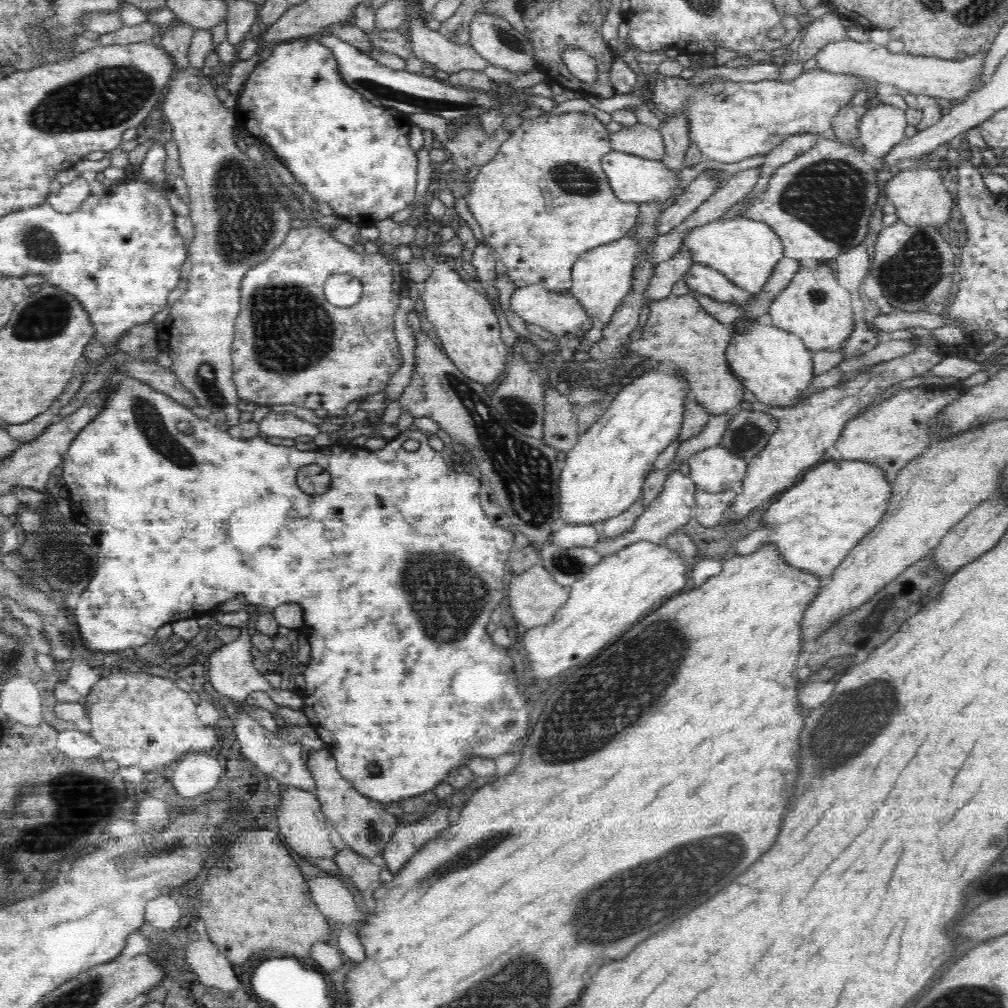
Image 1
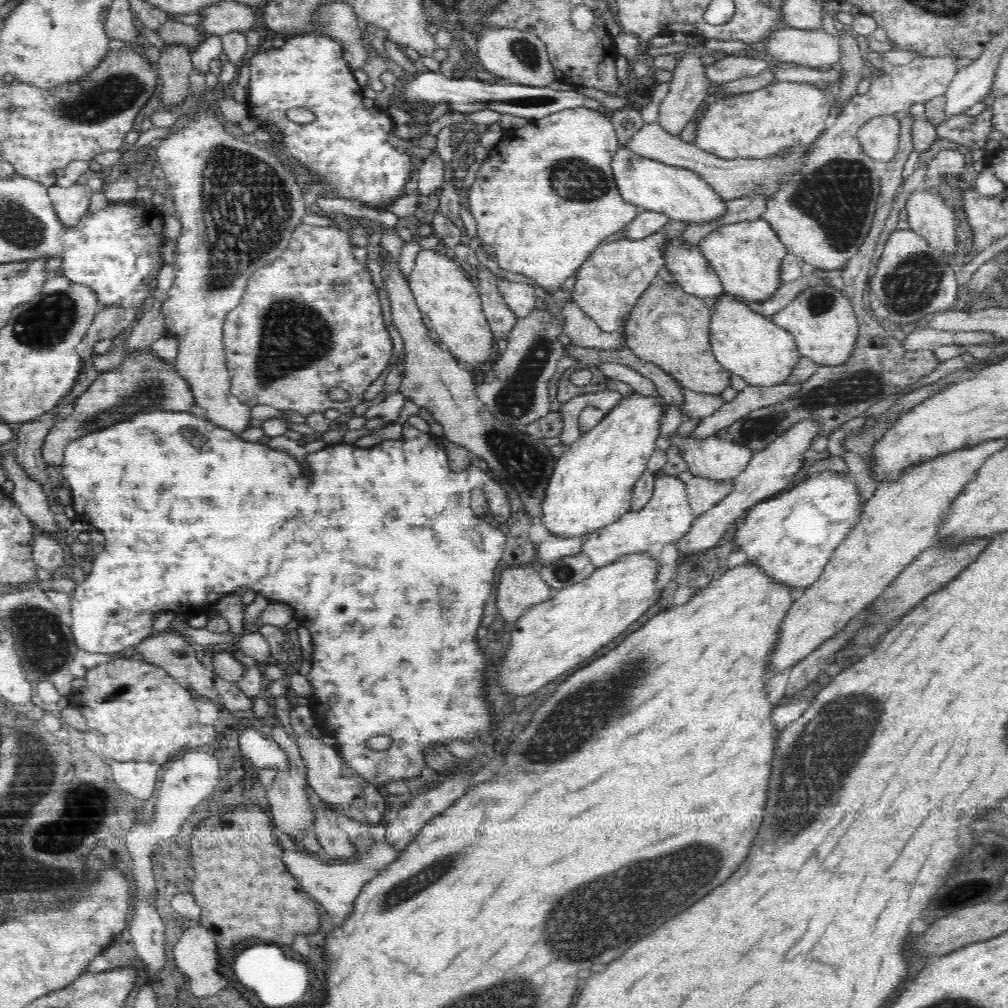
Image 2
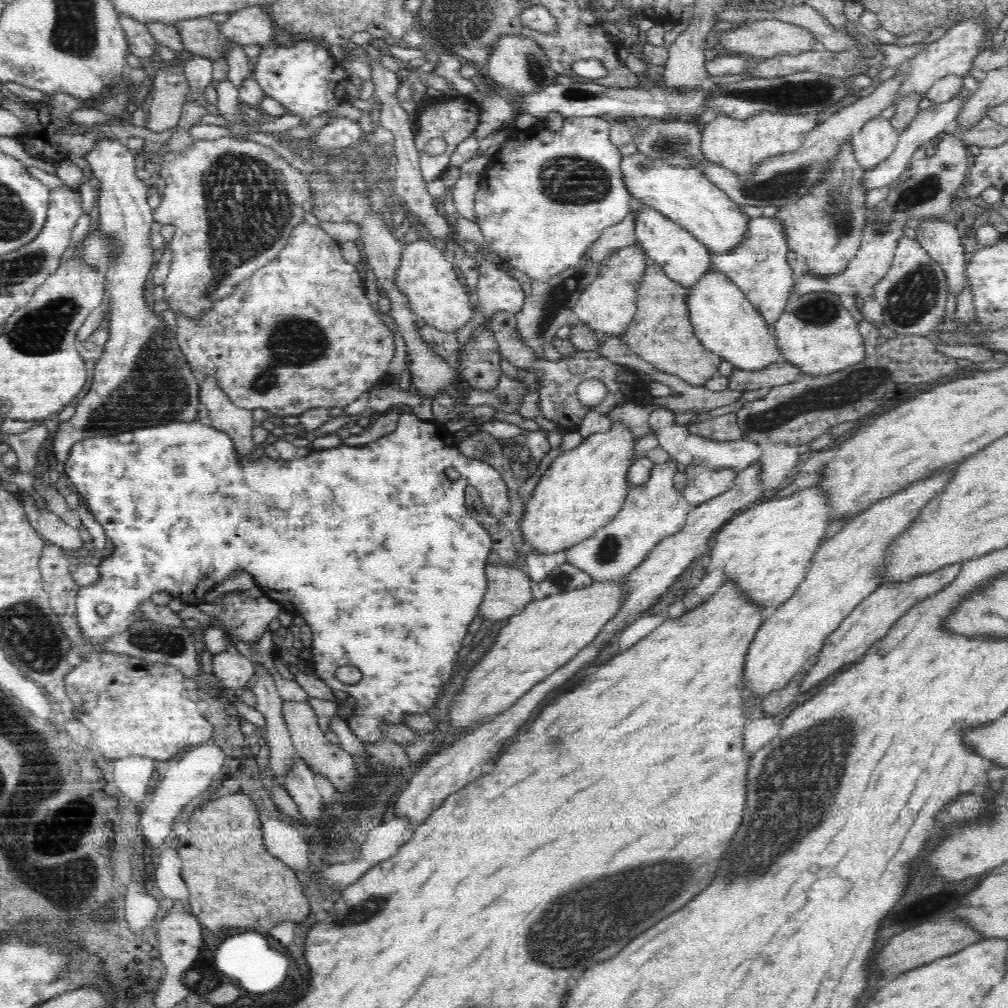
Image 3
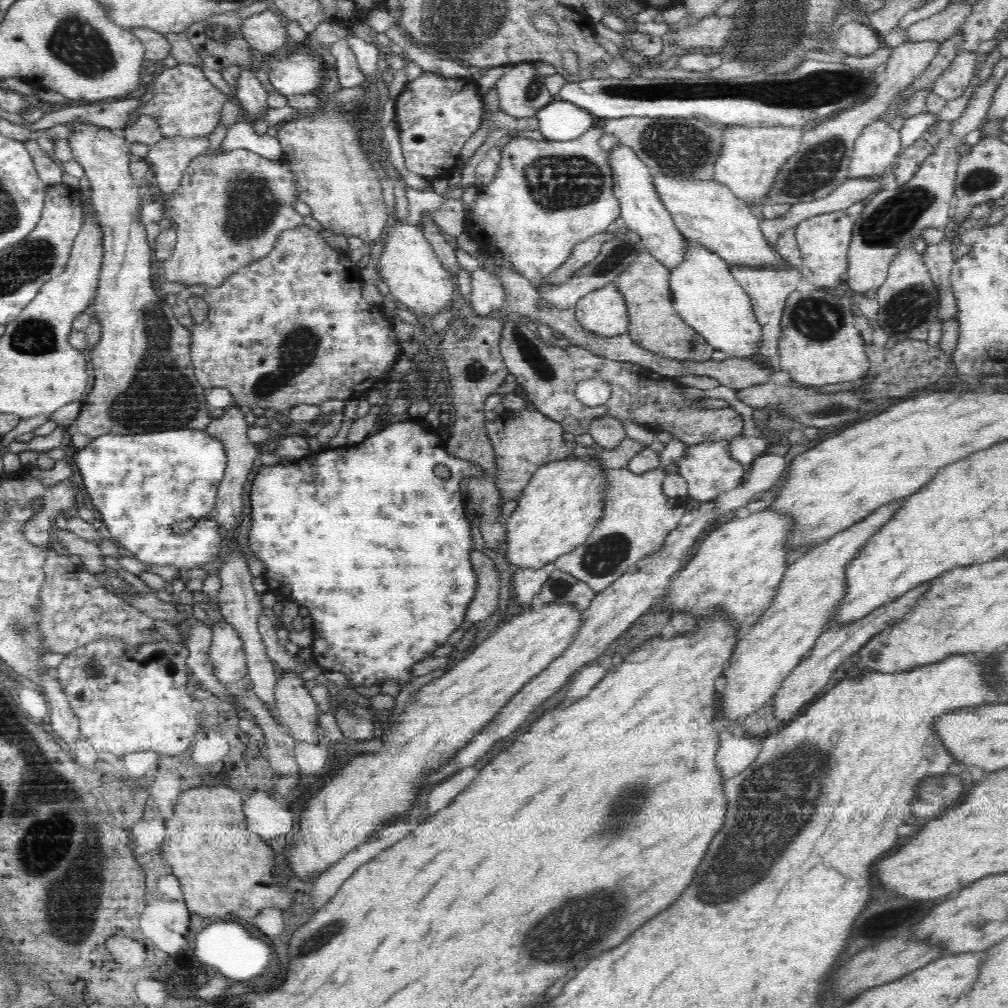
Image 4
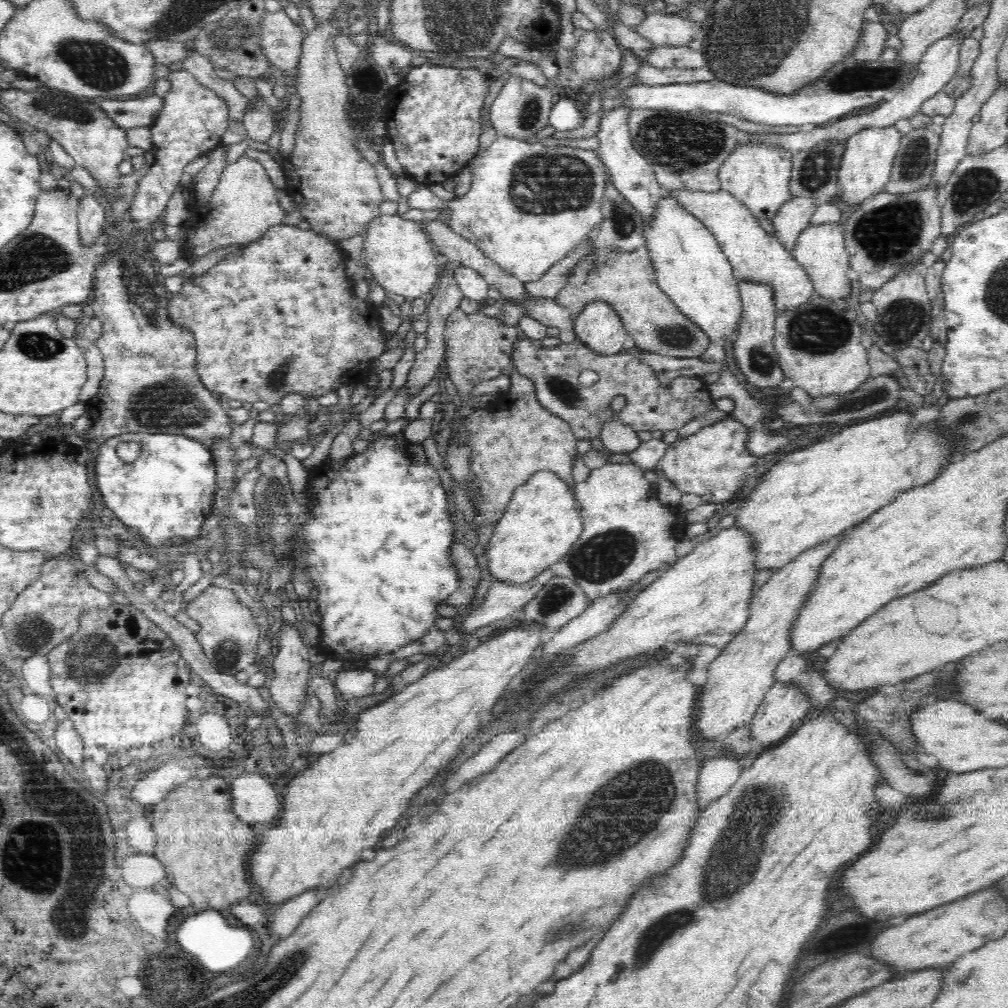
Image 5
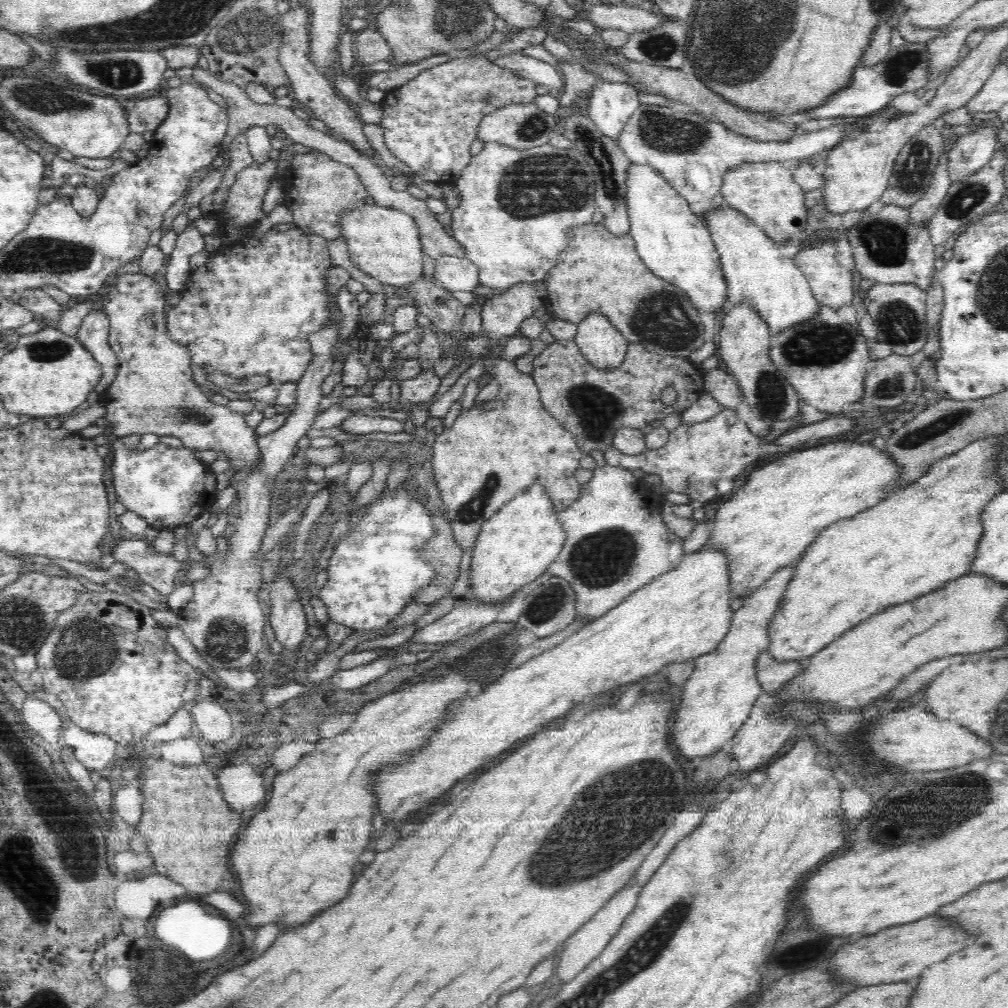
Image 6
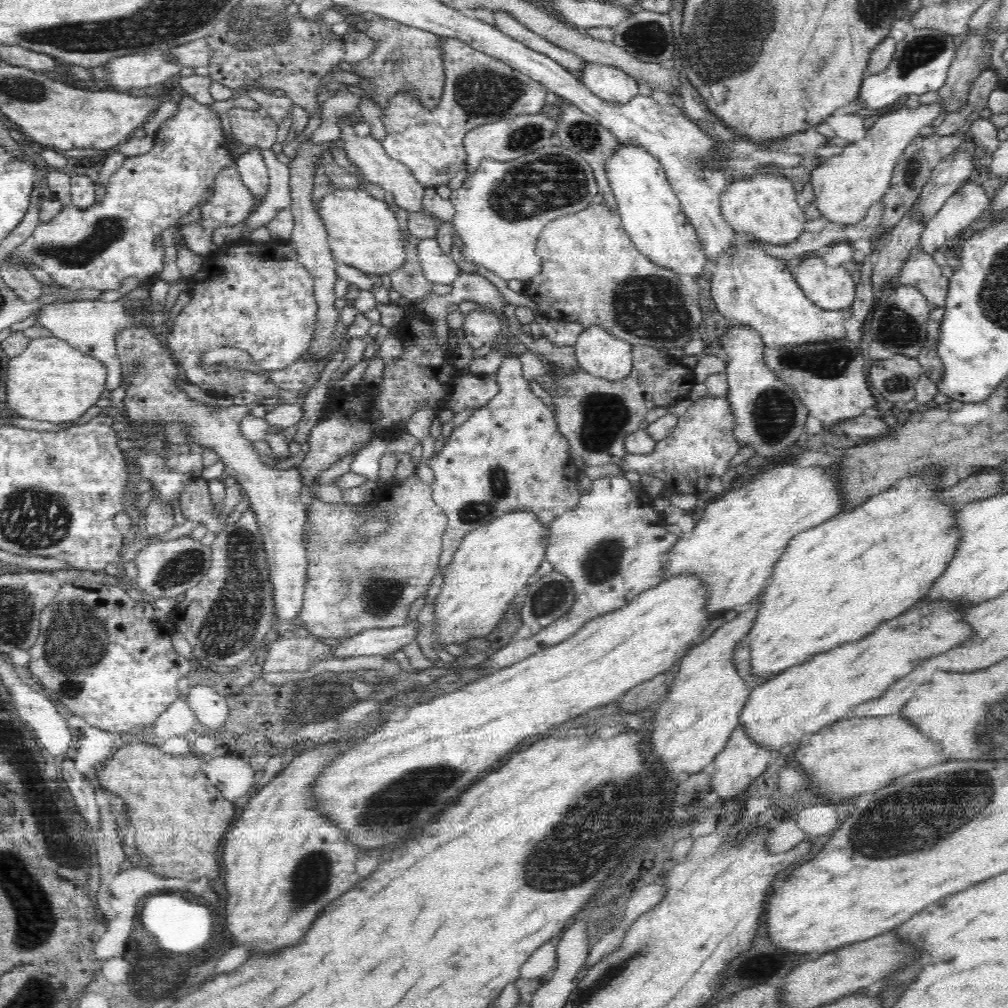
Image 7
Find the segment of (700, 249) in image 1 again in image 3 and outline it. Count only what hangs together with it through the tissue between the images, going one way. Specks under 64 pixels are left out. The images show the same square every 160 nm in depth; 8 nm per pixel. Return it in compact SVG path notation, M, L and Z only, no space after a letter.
M760 217L750 220L748 228L750 236L735 251L730 254L712 255L710 267L723 271L740 290L747 295L747 299L755 306L764 317L766 325L774 325L784 312L787 302L790 300L792 290L796 286L796 278L792 267L788 265L786 255L787 247L786 225L783 219L774 217Z

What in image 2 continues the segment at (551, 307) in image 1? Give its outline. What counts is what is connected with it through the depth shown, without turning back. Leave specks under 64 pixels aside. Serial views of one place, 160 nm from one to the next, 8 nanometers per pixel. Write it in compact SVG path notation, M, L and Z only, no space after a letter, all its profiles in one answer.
M505 278L495 280L495 288L504 297L504 301L514 311L517 318L524 318L533 310L536 302L536 290L532 285L508 281Z

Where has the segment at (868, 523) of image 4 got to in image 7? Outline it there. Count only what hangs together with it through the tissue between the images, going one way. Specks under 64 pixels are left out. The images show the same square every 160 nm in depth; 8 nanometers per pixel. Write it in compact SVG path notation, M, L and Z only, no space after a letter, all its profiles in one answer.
M758 598L746 612L737 614L732 622L721 626L706 640L698 643L684 659L669 683L668 691L660 700L654 718L652 750L666 764L670 776L682 772L700 772L724 750L732 732L738 728L740 712L748 700L750 689L738 675L734 665L734 650L758 614Z

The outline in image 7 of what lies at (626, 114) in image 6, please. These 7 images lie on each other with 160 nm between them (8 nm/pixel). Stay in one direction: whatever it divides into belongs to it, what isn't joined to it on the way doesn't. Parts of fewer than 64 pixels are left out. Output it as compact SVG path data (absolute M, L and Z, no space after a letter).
M587 61L583 64L578 76L598 98L622 103L639 95L638 83L620 67Z

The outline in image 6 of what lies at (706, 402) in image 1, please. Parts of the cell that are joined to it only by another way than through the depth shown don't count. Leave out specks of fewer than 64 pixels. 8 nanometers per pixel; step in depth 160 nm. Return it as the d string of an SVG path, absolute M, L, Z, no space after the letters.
M588 223L586 226L573 226L568 232L574 232L574 238L569 234L568 246L557 256L556 266L553 266L543 279L545 290L544 307L551 312L553 318L562 319L577 325L592 313L600 313L629 343L642 345L646 350L658 355L678 356L688 359L704 344L704 325L700 319L699 310L680 287L654 274L640 259L632 235L612 234L606 226L600 223Z

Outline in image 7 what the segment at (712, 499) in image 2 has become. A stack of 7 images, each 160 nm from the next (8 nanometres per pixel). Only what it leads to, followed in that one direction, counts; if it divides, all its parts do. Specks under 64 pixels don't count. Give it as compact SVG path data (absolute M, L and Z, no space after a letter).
M710 393L700 402L693 402L692 406L679 418L672 432L664 440L656 443L654 450L648 454L624 455L623 461L619 462L619 467L623 471L634 470L640 474L649 474L660 478L666 488L672 488L674 492L692 494L696 497L698 492L707 490L707 484L712 476L722 476L730 468L730 460L738 454L740 445L733 440L731 427L733 426L733 416L729 410L728 399L726 397L712 397Z

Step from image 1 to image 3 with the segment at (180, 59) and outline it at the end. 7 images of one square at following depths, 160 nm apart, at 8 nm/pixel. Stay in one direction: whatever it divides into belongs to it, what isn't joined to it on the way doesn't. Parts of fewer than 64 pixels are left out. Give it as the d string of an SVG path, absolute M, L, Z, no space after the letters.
M180 65L164 67L156 71L153 77L153 97L151 98L151 106L149 117L145 127L154 133L162 133L165 130L175 128L180 121L183 112L181 100L185 98L187 90L187 82L184 76L181 76Z

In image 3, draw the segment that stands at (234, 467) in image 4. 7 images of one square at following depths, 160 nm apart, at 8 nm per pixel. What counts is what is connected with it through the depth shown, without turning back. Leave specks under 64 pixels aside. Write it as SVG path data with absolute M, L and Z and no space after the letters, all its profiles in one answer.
M208 376L199 378L199 402L208 409L210 426L220 430L232 439L233 448L239 460L250 457L256 443L253 441L253 414L251 410L236 406L221 386Z

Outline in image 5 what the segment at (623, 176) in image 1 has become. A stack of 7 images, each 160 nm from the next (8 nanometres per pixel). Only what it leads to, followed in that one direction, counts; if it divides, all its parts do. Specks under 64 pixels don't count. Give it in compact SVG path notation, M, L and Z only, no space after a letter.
M724 190L718 192L664 192L676 198L693 216L699 218L708 230L712 231L723 254L732 265L733 277L736 282L748 281L767 286L773 294L773 306L776 312L798 308L816 296L811 278L800 266L792 254L786 251L784 245L774 235L770 235L760 227L759 220L730 193Z

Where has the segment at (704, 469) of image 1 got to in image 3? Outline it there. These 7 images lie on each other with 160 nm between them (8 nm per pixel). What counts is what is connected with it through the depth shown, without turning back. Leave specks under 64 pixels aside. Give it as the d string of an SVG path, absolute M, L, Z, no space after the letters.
M657 408L649 416L649 428L655 432L659 445L669 452L671 458L675 458L680 464L686 466L690 464L707 465L708 467L731 467L736 471L746 469L752 463L760 460L762 449L759 443L748 439L738 439L735 441L716 442L705 440L704 437L698 437L685 428L685 425L674 423L675 412L670 409Z

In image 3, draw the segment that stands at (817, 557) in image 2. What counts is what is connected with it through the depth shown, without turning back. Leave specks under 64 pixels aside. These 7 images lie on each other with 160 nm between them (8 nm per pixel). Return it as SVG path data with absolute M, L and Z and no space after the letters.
M808 487L778 500L751 504L750 508L745 508L720 528L710 552L708 572L724 570L726 580L734 582L740 597L744 597L757 608L774 610L792 598L798 583L804 579L805 570L809 566L808 558L812 559L812 554L816 554L822 544L826 528L830 526L830 522L824 522L824 506L827 506L824 498L820 498L820 494Z

